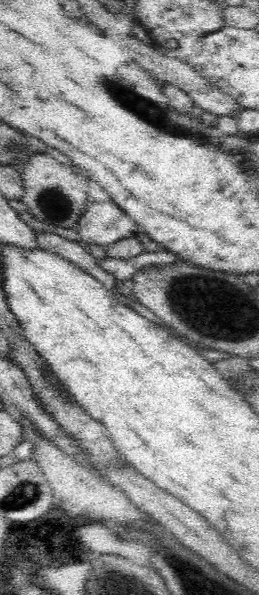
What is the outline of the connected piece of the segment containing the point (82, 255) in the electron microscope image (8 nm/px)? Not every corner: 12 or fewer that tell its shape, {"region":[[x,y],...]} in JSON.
{"region":[[35,233],[41,249],[66,259],[116,291],[116,278],[76,240]]}

